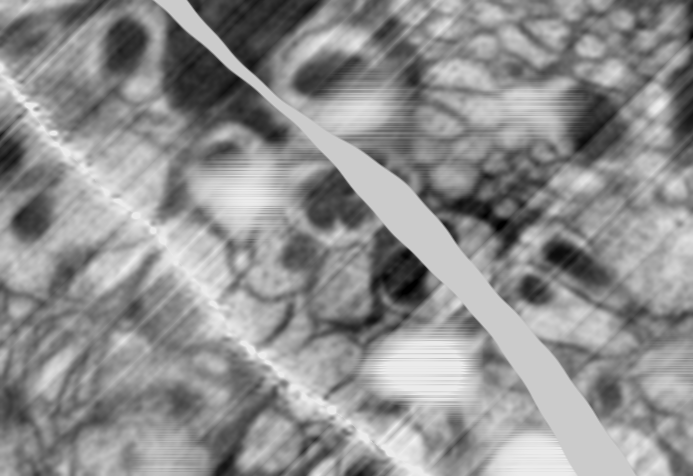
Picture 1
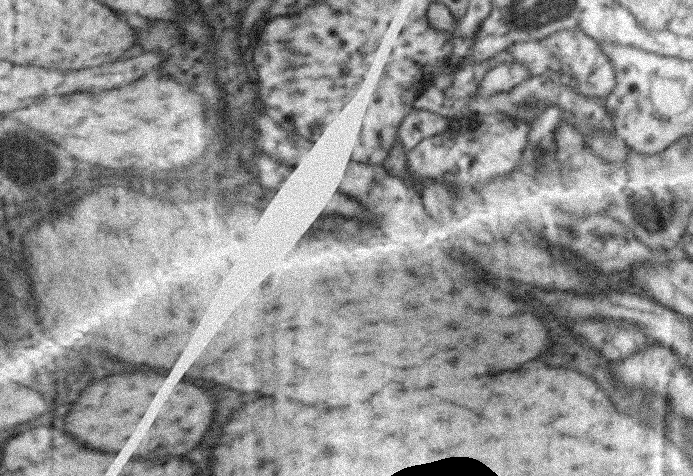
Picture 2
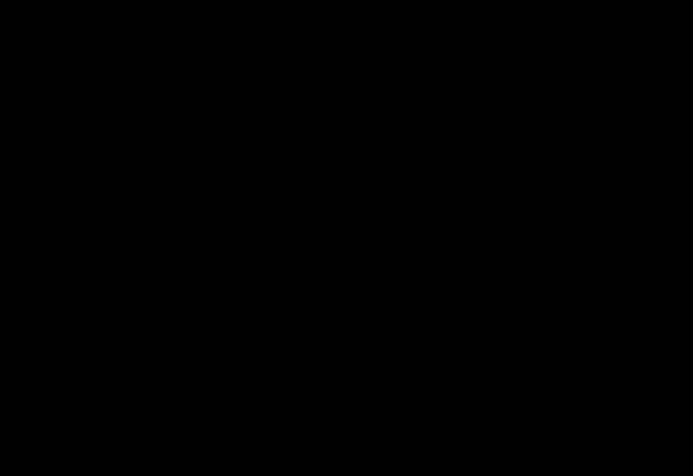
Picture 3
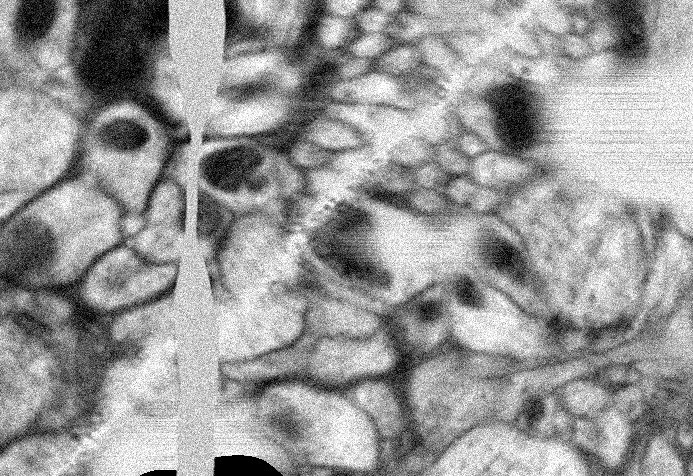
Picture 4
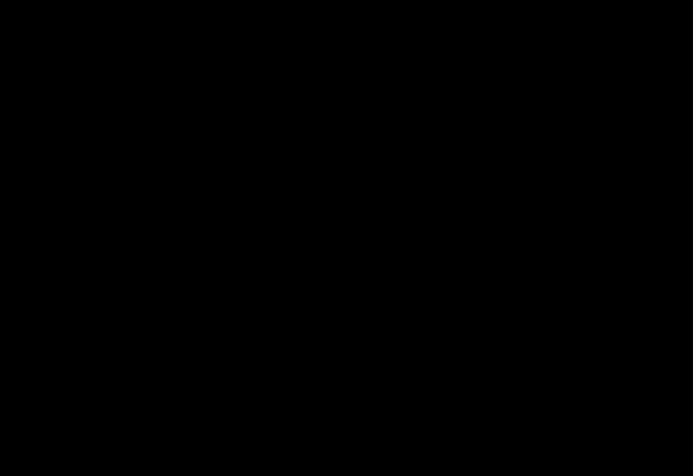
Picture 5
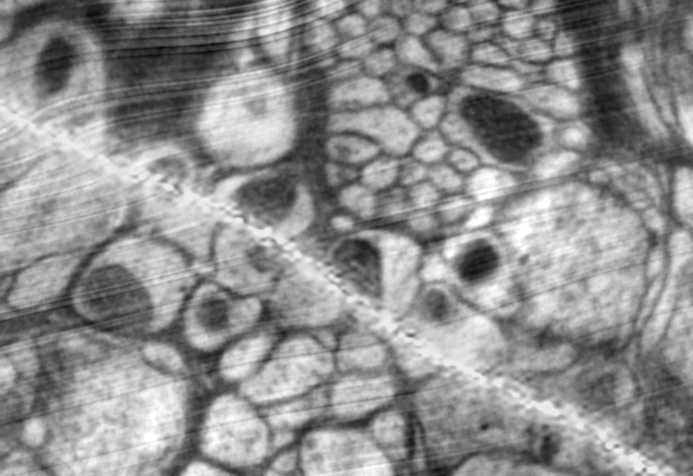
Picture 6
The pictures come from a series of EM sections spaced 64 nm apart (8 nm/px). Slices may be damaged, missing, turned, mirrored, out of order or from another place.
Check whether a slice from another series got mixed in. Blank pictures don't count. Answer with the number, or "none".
2

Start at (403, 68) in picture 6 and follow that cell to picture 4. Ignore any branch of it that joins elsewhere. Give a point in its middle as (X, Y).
(427, 84)

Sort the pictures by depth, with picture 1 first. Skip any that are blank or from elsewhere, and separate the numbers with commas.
1, 4, 6

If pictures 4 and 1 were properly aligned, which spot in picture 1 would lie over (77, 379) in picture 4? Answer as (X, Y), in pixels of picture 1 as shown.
(217, 440)

